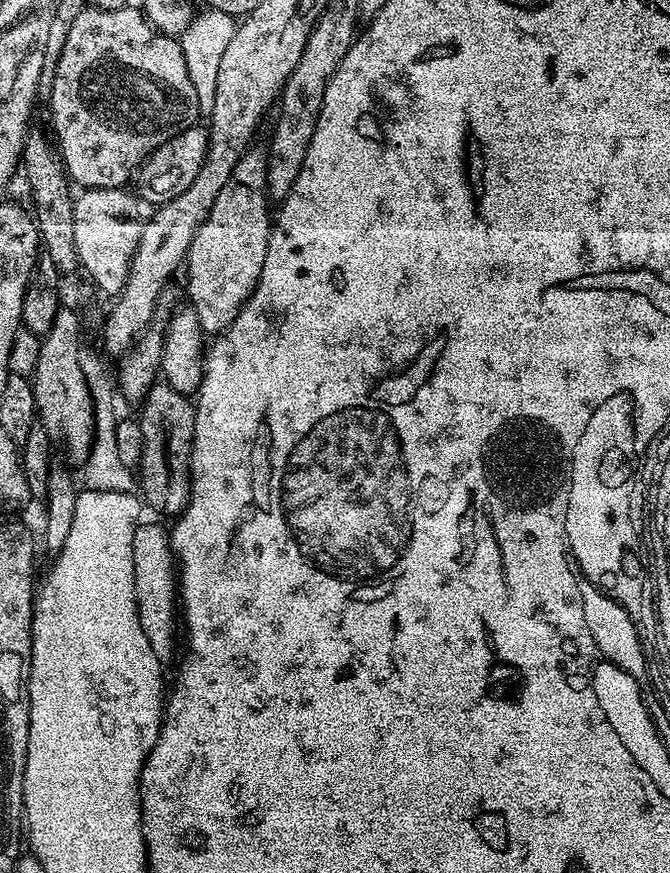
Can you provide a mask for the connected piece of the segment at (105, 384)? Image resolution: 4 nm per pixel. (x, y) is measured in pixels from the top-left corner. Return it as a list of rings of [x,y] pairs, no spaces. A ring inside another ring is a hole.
[[[81,343],[78,350],[78,366],[86,378],[87,389],[90,390],[92,409],[95,418],[95,434],[92,437],[91,452],[82,465],[84,471],[85,488],[90,490],[105,490],[115,493],[133,493],[138,486],[138,480],[133,469],[123,465],[118,455],[115,435],[119,424],[119,415],[116,416],[116,391],[118,385],[113,371],[104,364],[97,352],[88,345]],[[116,399],[116,400],[115,400]]]

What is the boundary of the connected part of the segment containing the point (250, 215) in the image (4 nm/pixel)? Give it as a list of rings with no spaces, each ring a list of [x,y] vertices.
[[[249,150],[234,166],[230,178],[226,178],[226,186],[218,190],[218,198],[214,198],[214,206],[206,214],[206,218],[196,228],[194,238],[188,247],[186,272],[188,268],[188,300],[187,303],[198,314],[198,322],[205,334],[225,332],[238,318],[242,306],[250,298],[250,294],[258,286],[258,278],[262,274],[262,262],[266,262],[268,253],[268,234],[270,231],[270,212],[268,216],[268,157],[263,151]]]

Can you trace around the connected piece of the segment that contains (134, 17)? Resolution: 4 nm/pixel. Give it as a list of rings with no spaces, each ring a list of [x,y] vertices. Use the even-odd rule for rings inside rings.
[[[86,6],[78,14],[74,26],[67,35],[66,46],[63,47],[62,56],[58,61],[58,68],[54,73],[53,90],[50,95],[52,102],[52,128],[56,131],[54,144],[58,149],[60,159],[64,161],[64,170],[73,185],[80,184],[85,188],[124,188],[129,183],[130,173],[139,168],[141,162],[153,152],[162,142],[174,138],[182,130],[193,127],[202,113],[198,106],[198,96],[194,94],[194,82],[190,82],[190,70],[186,70],[186,58],[180,49],[180,41],[175,36],[166,36],[153,28],[148,17],[139,7],[129,6],[118,10],[102,10]]]

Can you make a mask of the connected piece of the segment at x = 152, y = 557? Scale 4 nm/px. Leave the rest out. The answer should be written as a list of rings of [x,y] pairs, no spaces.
[[[147,522],[137,525],[133,543],[135,605],[147,642],[161,663],[168,663],[176,650],[176,620],[178,624],[178,584],[176,558],[171,539],[164,531]]]

